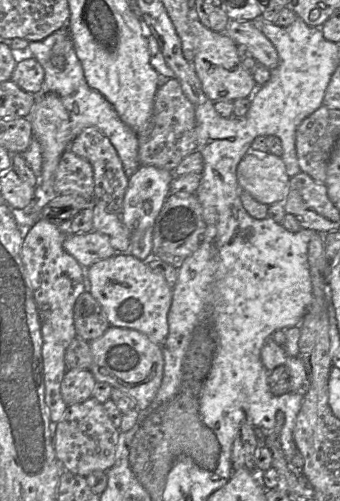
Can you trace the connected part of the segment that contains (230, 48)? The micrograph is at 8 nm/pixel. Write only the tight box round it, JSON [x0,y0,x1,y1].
[190,16,257,102]

